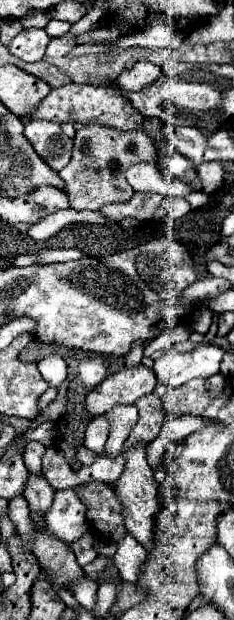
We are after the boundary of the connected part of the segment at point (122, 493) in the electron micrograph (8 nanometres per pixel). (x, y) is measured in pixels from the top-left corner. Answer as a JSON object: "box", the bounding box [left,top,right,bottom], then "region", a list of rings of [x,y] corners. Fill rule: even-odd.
{"box":[113,442,161,546],"region":[[[137,442],[125,450],[125,468],[123,468],[123,474],[119,476],[119,480],[115,482],[113,490],[115,490],[117,500],[123,506],[123,520],[125,520],[127,532],[131,532],[143,546],[149,546],[153,540],[153,520],[155,520],[155,514],[159,512],[161,504],[157,498],[159,490],[153,480],[153,468],[147,462],[147,444]]]}

